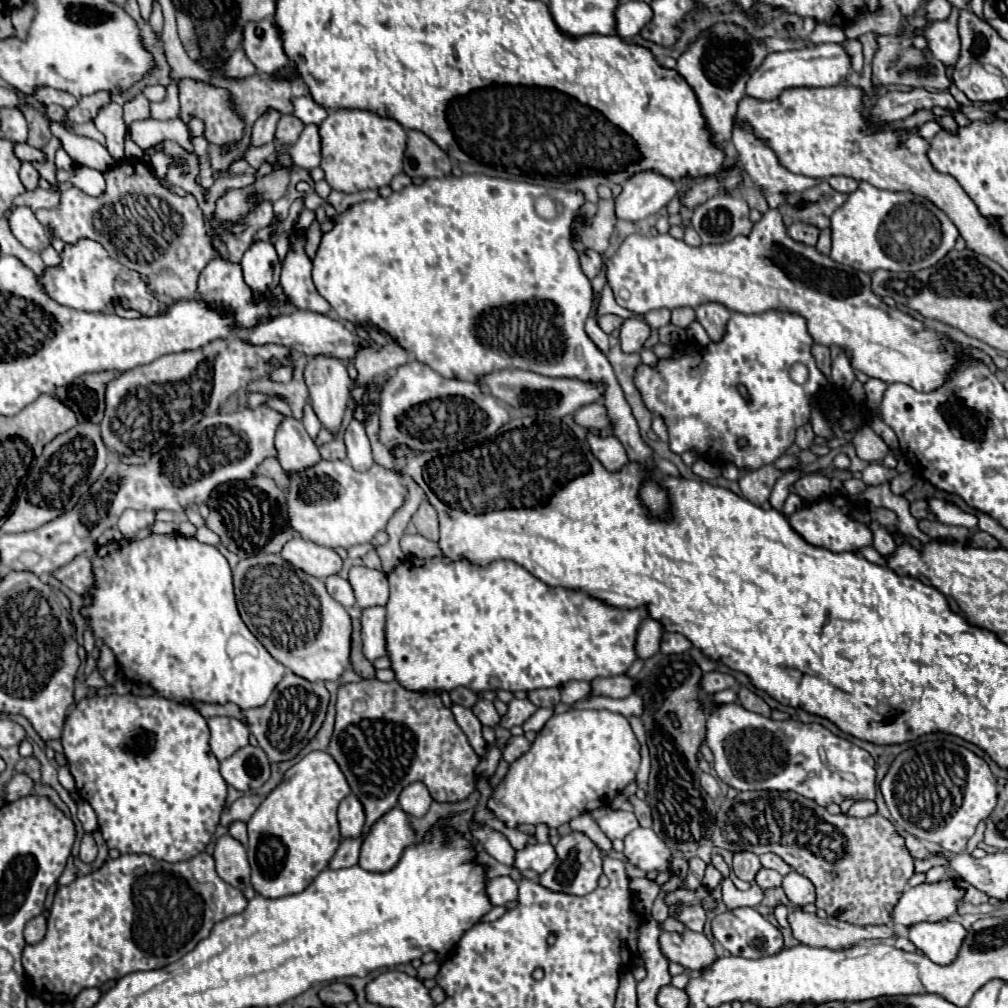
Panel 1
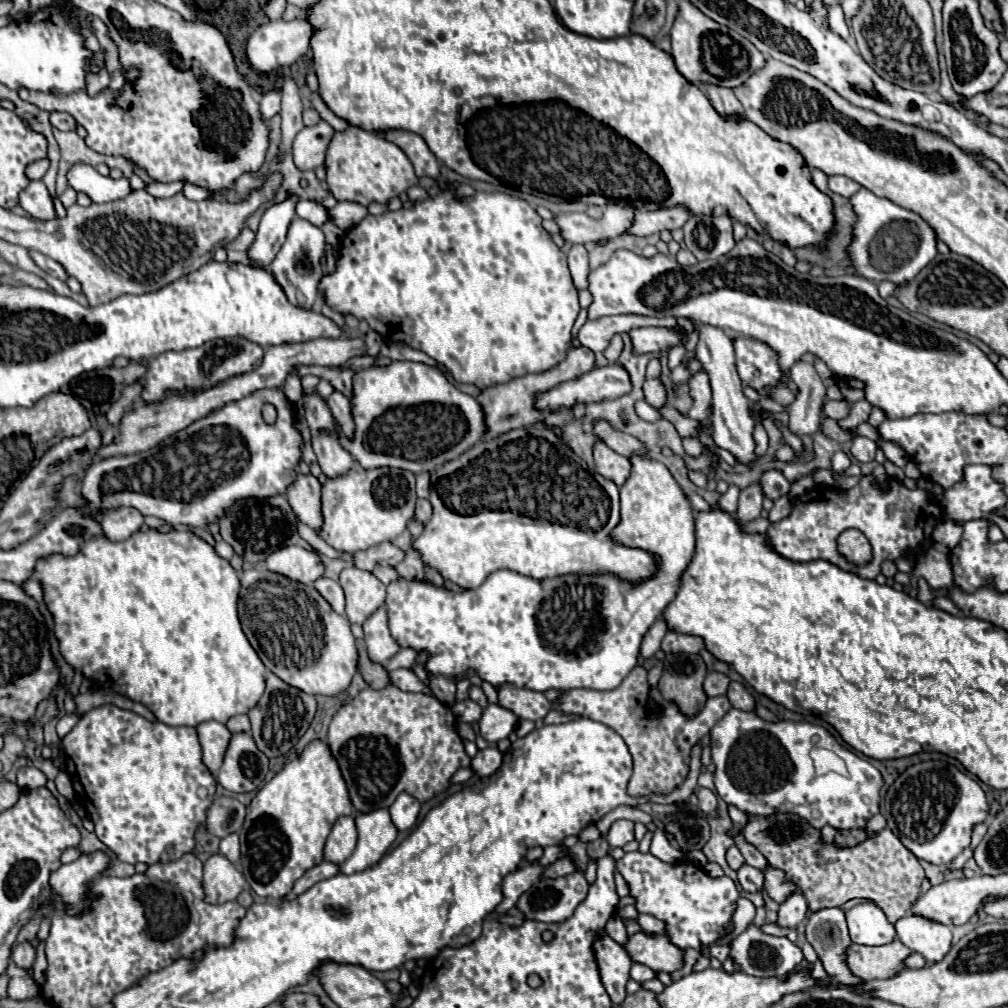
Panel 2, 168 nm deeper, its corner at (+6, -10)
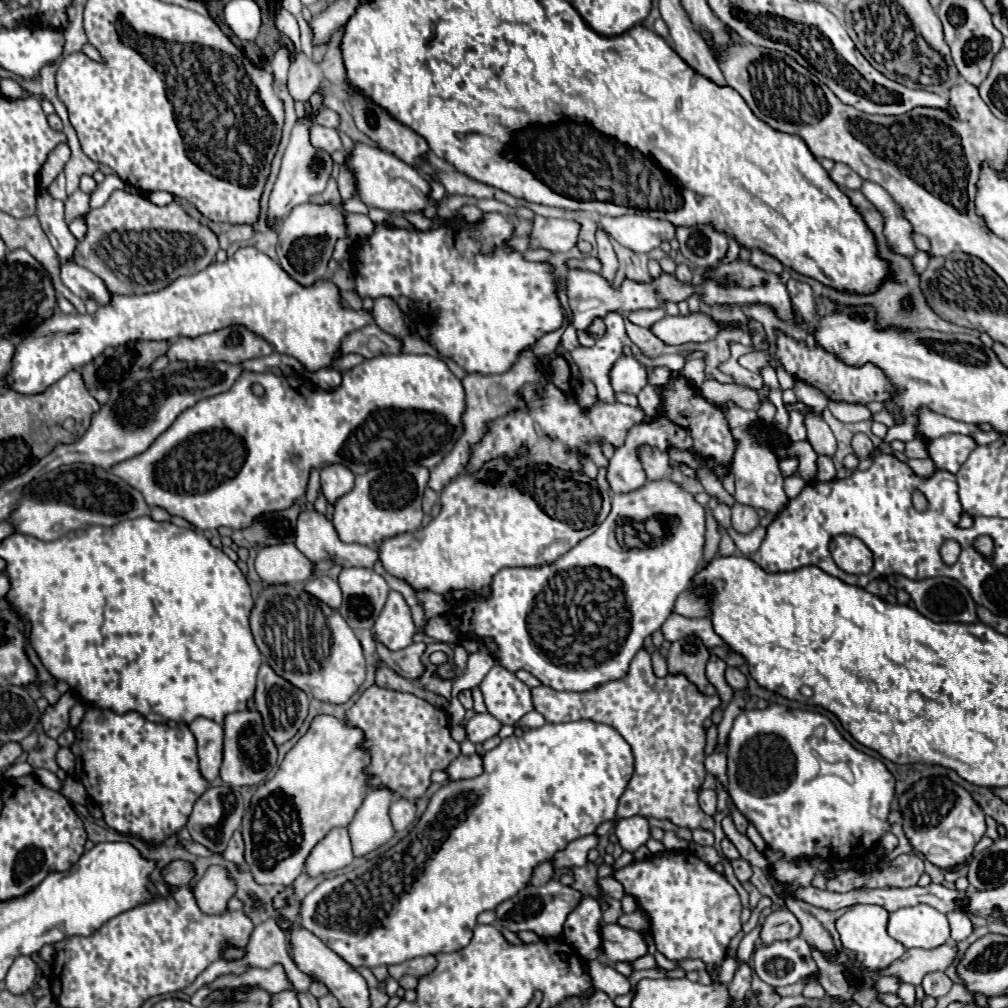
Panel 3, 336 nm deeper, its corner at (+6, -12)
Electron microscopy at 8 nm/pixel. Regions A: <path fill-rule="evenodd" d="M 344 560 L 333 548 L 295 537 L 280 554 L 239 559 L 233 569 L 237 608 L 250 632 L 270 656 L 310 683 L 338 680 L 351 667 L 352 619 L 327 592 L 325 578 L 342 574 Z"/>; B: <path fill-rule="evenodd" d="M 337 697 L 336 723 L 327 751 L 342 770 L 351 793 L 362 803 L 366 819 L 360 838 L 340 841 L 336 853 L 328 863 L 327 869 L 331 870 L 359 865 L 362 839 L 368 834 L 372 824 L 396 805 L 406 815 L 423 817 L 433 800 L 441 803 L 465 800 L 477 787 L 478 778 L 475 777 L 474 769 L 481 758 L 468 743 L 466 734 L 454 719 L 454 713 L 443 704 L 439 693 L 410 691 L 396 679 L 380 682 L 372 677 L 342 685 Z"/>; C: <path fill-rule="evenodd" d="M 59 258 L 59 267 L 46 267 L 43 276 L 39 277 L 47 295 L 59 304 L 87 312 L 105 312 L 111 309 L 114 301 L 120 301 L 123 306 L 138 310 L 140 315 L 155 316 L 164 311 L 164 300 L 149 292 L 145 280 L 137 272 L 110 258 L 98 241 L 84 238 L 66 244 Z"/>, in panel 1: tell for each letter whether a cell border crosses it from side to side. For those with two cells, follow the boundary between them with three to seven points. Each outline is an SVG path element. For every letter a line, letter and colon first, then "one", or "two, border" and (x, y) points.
A: two, border (278, 555), (307, 573), (324, 580)
B: two, border (433, 799), (420, 781), (413, 781), (399, 794), (398, 804)
C: one

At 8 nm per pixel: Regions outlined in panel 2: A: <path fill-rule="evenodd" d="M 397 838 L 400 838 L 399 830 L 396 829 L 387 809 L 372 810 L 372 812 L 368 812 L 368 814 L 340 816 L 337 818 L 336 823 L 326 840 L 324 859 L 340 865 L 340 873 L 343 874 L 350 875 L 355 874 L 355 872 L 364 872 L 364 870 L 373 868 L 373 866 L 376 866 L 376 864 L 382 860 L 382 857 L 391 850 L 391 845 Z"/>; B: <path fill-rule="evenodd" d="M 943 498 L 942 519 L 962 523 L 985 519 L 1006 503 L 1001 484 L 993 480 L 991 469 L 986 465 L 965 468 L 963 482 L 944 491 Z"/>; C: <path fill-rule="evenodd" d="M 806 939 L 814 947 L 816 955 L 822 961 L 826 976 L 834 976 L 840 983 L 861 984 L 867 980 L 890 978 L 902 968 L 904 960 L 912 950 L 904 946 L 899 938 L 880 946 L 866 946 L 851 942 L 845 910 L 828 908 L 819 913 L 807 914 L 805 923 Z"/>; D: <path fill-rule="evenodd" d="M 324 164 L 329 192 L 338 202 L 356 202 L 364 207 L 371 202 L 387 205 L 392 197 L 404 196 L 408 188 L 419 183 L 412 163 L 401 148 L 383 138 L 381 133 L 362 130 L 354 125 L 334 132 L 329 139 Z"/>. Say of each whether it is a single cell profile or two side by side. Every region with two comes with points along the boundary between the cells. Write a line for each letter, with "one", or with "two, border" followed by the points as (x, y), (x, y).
A: two, border (355, 814), (355, 847), (350, 855), (339, 864)
B: one
C: two, border (851, 942), (844, 951), (844, 963), (853, 975), (865, 980)
D: one

